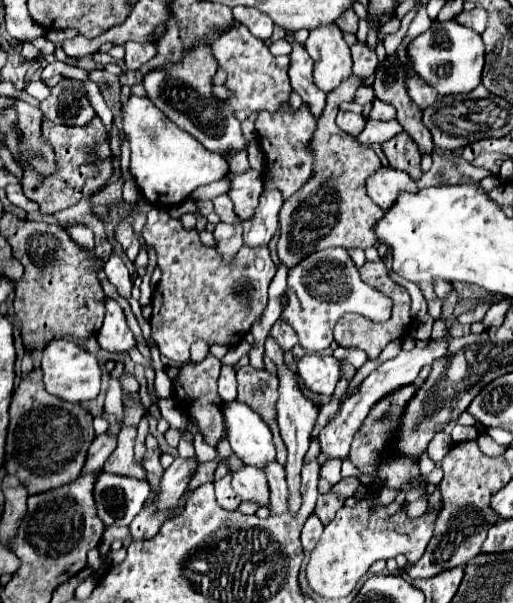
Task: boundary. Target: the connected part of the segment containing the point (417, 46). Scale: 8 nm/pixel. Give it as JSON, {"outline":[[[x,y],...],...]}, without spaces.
{"outline":[[[434,20],[430,30],[414,38],[408,46],[414,70],[432,86],[440,96],[472,92],[480,84],[484,68],[484,42],[482,36],[458,22]]]}

